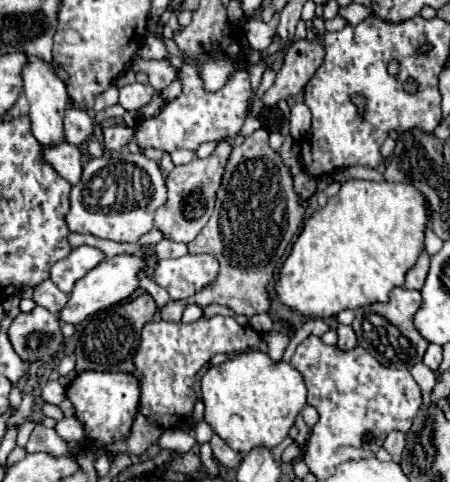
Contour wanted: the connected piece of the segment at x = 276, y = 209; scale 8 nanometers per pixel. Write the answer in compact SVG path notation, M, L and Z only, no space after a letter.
M254 131L242 145L232 149L218 189L214 215L200 235L188 243L188 253L212 253L218 259L218 279L188 301L170 301L160 309L162 319L168 323L180 323L188 303L204 307L220 303L246 317L270 311L272 299L268 295L268 285L274 277L274 265L278 265L286 253L294 235L300 231L302 221L304 207L298 203L286 165L268 143L268 131Z

